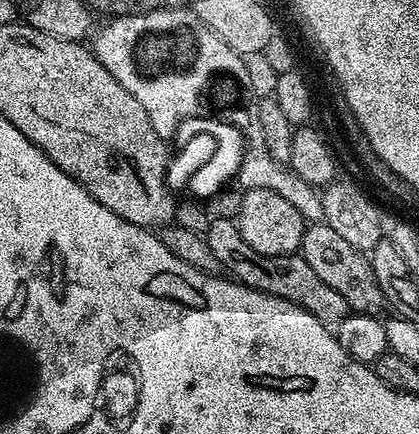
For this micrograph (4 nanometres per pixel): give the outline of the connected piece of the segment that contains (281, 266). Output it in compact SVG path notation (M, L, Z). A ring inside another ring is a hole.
M209 219L207 225L209 228L204 228L203 234L207 245L211 245L211 253L215 253L222 268L236 282L246 283L251 289L291 301L307 309L307 313L311 313L320 323L326 325L340 325L351 314L346 299L336 289L331 289L327 281L322 281L319 273L315 273L315 269L307 265L307 261L300 253L291 255L255 253L255 249L251 249L251 245L243 241L234 220Z

